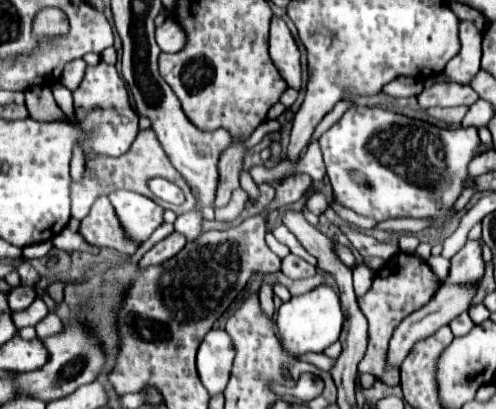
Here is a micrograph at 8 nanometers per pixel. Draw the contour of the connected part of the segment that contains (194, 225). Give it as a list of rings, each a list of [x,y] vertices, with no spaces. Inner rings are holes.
[[[196,207],[196,211],[188,211],[184,215],[178,215],[178,219],[174,221],[174,227],[178,233],[186,235],[186,239],[194,239],[202,233],[202,209]]]

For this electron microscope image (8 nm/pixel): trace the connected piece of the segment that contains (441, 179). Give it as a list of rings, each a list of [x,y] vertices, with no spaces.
[[[350,107],[338,123],[334,123],[322,137],[320,149],[326,163],[326,174],[332,183],[334,197],[354,213],[374,219],[376,223],[386,219],[414,217],[428,219],[432,227],[450,223],[456,215],[456,201],[468,179],[468,165],[476,157],[480,137],[476,127],[450,127],[442,129],[432,123],[410,119],[380,107]]]

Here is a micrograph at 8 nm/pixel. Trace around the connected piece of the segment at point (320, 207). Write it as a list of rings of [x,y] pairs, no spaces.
[[[314,193],[310,199],[308,199],[308,209],[316,215],[322,215],[326,209],[328,209],[328,201],[326,201],[326,195],[324,193]]]

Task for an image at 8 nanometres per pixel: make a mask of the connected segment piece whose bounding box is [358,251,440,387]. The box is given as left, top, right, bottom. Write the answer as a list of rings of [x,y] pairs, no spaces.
[[[400,251],[396,257],[386,261],[384,267],[376,271],[372,287],[368,289],[364,297],[358,299],[358,305],[368,319],[368,351],[358,365],[360,373],[372,373],[376,379],[384,381],[390,387],[400,383],[398,367],[388,365],[388,341],[394,329],[400,325],[400,321],[412,311],[424,307],[434,297],[438,287],[440,287],[440,281],[434,275],[434,271],[422,259],[410,253]]]

